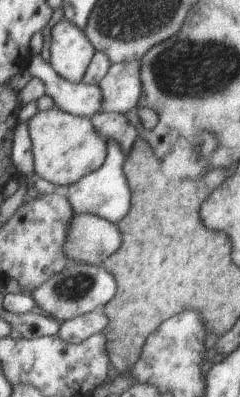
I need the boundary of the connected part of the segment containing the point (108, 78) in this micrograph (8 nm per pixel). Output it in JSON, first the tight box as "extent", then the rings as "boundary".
{"extent":[98,60,142,114],"boundary":[[[139,60],[111,64],[98,88],[102,92],[102,108],[98,113],[126,114],[132,111],[137,107],[142,90]]]}

